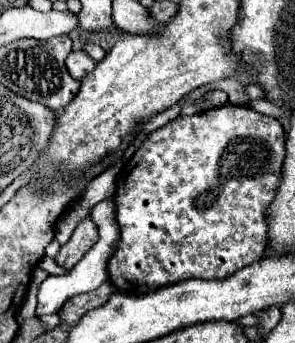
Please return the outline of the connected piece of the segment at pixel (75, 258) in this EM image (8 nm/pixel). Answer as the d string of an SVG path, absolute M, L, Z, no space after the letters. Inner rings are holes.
M88 216L78 224L72 238L60 248L58 256L54 258L56 264L66 270L72 270L80 262L80 258L96 244L96 240L98 240L98 228L96 228L96 224L92 224L92 220Z

